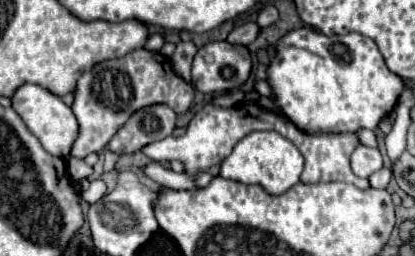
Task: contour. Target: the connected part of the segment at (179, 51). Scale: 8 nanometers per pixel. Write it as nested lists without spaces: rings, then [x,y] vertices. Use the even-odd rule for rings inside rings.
[[[181,41],[181,43],[177,43],[175,53],[171,55],[175,73],[183,75],[183,79],[187,79],[187,81],[191,81],[191,63],[193,63],[195,53],[197,53],[197,47],[193,43],[183,43]]]

